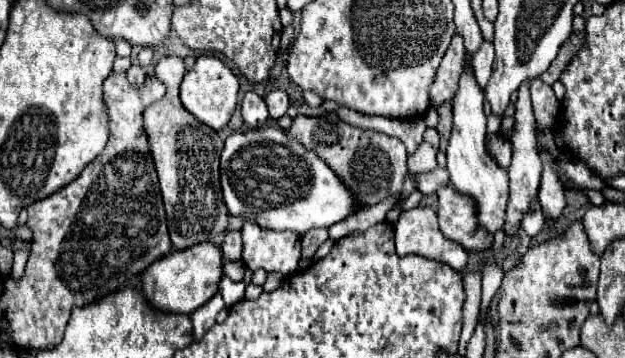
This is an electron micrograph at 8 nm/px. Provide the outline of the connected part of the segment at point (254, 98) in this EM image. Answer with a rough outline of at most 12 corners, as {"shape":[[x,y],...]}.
{"shape":[[255,92],[245,94],[241,104],[249,128],[269,122],[265,100]]}

